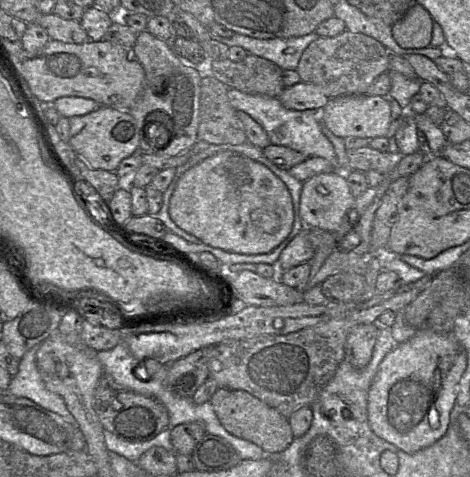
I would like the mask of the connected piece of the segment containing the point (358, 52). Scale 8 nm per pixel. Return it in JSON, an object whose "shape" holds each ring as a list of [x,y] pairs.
{"shape":[[[345,30],[334,37],[318,37],[301,55],[296,71],[301,81],[318,86],[329,98],[364,95],[375,79],[389,71],[390,52],[376,39]]]}

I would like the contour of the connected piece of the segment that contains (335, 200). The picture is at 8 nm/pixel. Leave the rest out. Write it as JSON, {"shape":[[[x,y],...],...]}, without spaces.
{"shape":[[[321,173],[303,182],[299,215],[307,228],[335,231],[354,203],[346,173]]]}

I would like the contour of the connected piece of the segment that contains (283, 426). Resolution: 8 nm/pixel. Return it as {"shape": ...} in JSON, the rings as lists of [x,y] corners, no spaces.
{"shape":[[[218,388],[210,402],[220,423],[229,433],[258,445],[266,455],[279,454],[294,439],[288,418],[246,391]]]}

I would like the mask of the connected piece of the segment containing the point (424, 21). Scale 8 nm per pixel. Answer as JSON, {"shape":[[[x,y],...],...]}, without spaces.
{"shape":[[[416,3],[392,26],[392,36],[402,48],[427,48],[432,40],[433,18]]]}

